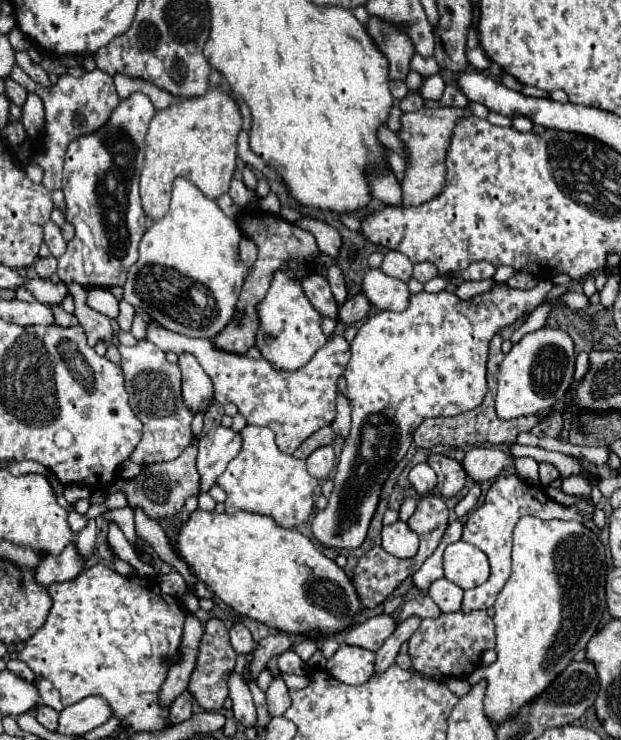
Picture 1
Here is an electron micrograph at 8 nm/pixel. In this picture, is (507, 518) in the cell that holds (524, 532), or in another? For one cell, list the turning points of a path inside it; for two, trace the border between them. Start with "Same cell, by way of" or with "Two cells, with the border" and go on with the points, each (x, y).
Two cells, with the border (494, 606), (501, 589), (503, 589), (511, 576), (513, 531), (521, 517), (533, 516), (544, 520), (578, 521), (591, 531), (601, 534)

